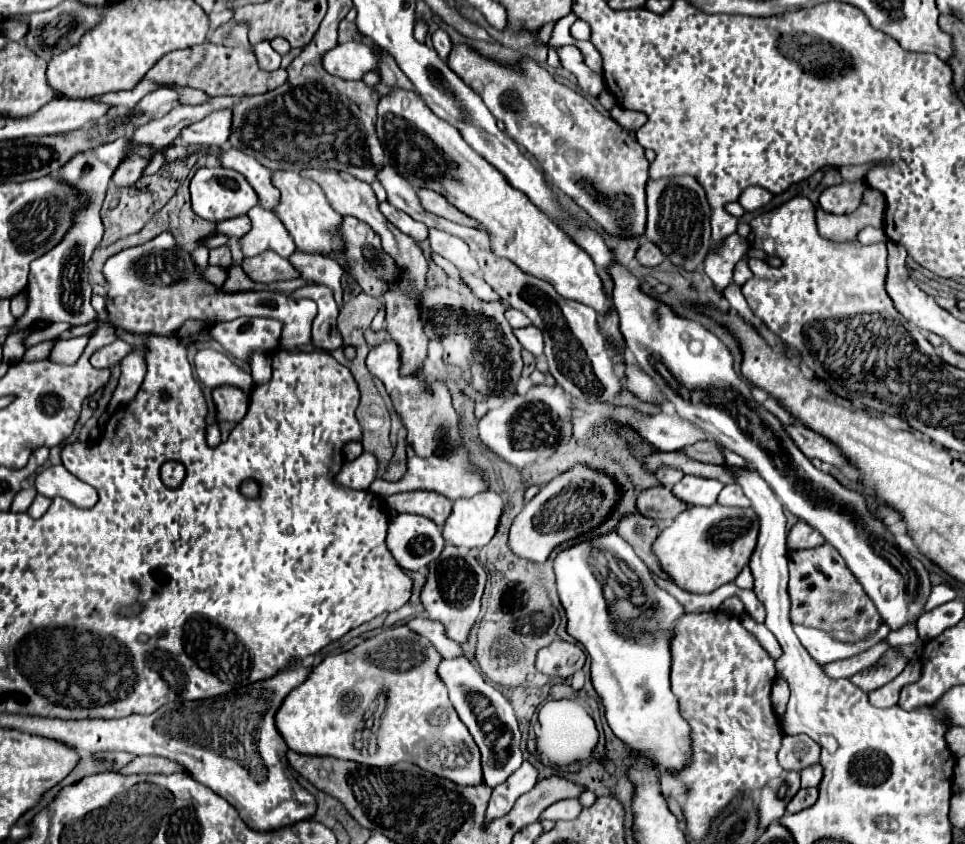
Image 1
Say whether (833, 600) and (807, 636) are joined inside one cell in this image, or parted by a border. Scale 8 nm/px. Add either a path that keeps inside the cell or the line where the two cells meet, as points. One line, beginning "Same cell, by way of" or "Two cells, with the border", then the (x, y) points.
Two cells, with the border (793, 625), (816, 628), (826, 634), (830, 634), (832, 638), (839, 640), (839, 642), (855, 643), (872, 639), (884, 623)

